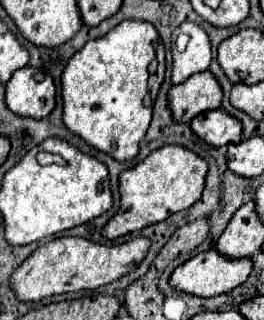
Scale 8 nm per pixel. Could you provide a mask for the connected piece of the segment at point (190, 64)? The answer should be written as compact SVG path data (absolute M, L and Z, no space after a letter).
M183 22L175 30L175 34L181 34L181 32L189 34L189 44L183 52L175 48L175 42L171 46L171 52L173 52L171 82L173 84L181 84L189 76L205 72L211 62L211 46L209 46L209 36L205 34L205 30L193 22Z

